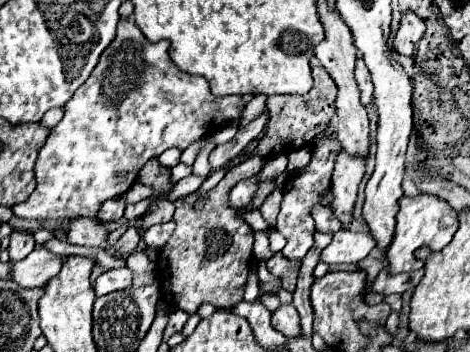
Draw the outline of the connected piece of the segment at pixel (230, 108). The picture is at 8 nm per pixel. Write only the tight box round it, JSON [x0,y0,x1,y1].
[19,20,243,218]

